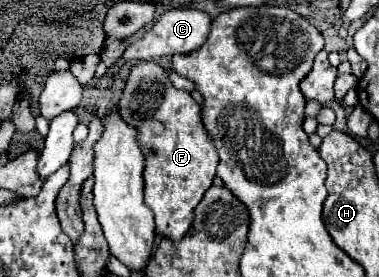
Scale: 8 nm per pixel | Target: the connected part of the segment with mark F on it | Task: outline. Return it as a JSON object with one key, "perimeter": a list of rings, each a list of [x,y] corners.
{"perimeter":[[[141,61],[135,65],[125,81],[123,97],[121,97],[123,117],[127,117],[137,129],[139,129],[139,143],[143,145],[143,153],[147,153],[145,161],[145,205],[153,209],[155,215],[155,235],[163,239],[171,239],[173,243],[181,241],[187,229],[191,227],[195,219],[195,207],[199,205],[205,191],[211,187],[215,169],[219,163],[219,157],[215,153],[215,147],[211,145],[207,131],[203,129],[201,121],[201,107],[193,101],[193,97],[187,91],[175,89],[167,81],[167,71],[161,65],[155,65],[153,61]]]}

